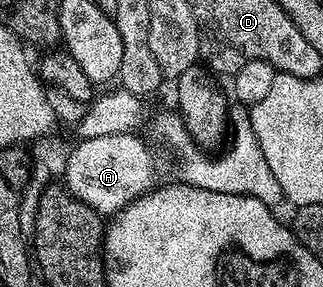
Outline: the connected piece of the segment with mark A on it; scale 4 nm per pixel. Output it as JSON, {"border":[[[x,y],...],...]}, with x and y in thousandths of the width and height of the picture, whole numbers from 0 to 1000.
{"border":[[[418,460],[325,467],[316,481],[245,488],[217,519],[207,575],[189,610],[204,655],[310,753],[353,753],[427,683],[446,683],[495,638],[483,519],[446,488]]]}

